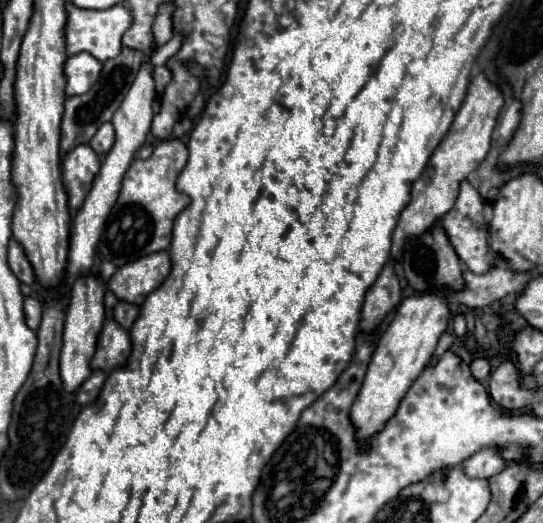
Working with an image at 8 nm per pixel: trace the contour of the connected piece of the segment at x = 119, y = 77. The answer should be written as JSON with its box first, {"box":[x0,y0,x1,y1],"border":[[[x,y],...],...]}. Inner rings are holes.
{"box":[61,47,149,153],"border":[[[125,47],[115,59],[107,59],[103,63],[103,71],[101,71],[99,81],[85,95],[67,97],[65,113],[63,113],[63,121],[61,121],[61,153],[71,151],[75,145],[89,143],[89,139],[95,135],[95,131],[101,127],[101,123],[111,121],[113,113],[121,105],[129,87],[133,85],[137,73],[139,73],[139,67],[143,63],[147,63],[147,61],[143,61],[145,55],[149,55],[149,53],[133,51],[133,49]]]}

